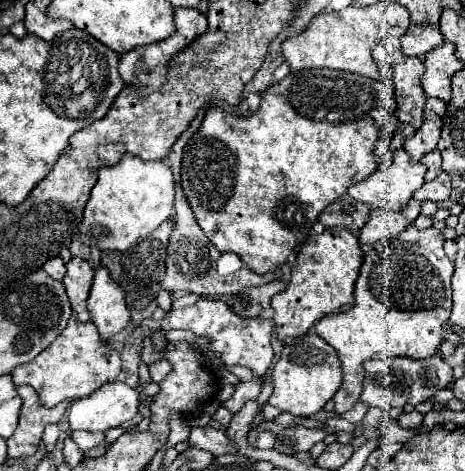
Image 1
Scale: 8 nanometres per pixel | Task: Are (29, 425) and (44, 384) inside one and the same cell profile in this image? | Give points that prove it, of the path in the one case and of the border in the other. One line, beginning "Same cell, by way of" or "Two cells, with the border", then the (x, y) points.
Two cells, with the border (17, 386), (29, 385), (33, 387), (44, 407), (52, 408), (62, 401), (72, 401)

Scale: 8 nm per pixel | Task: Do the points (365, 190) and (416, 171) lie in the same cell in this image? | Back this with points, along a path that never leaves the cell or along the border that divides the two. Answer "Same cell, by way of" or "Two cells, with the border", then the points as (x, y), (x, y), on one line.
Same cell, by way of (376, 179)

